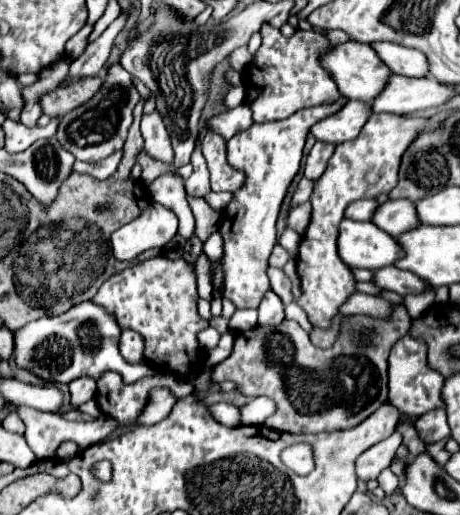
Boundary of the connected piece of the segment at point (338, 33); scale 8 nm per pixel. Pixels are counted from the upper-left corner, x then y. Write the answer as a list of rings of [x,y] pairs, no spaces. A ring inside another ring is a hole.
[[[313,27],[313,30],[322,34],[326,33],[326,36],[330,40],[330,44],[332,44],[332,46],[336,46],[350,40],[348,34],[341,30],[324,30],[317,27]]]

